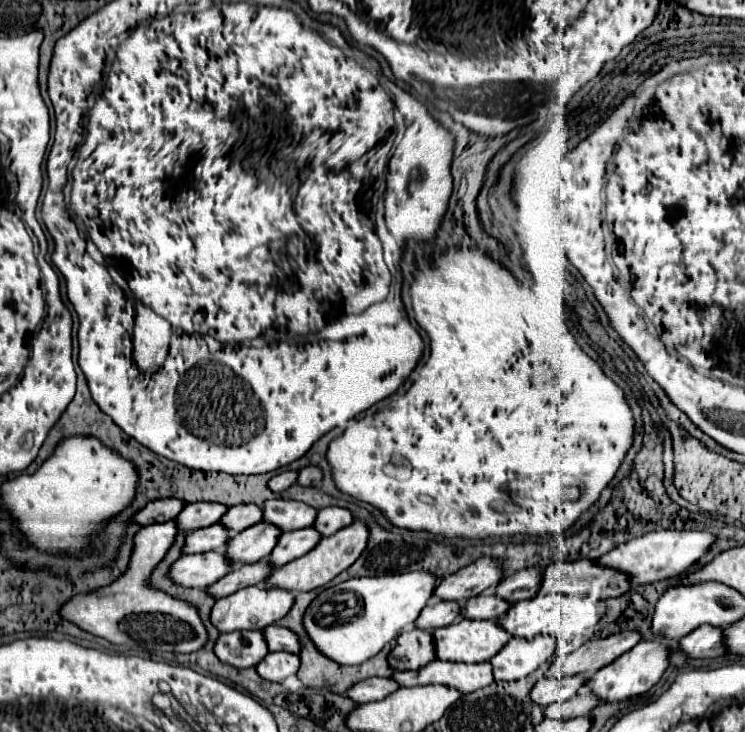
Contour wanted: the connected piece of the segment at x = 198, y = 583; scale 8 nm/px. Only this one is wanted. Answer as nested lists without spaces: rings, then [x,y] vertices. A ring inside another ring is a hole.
[[[204,552],[180,556],[168,570],[168,578],[184,588],[206,588],[228,574],[232,566],[224,560],[224,552]]]

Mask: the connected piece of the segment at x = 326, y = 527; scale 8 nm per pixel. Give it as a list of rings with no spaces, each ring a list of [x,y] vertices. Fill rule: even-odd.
[[[328,506],[318,510],[316,522],[312,524],[322,536],[332,536],[336,534],[340,528],[352,524],[352,512],[346,508],[338,508],[338,506]]]

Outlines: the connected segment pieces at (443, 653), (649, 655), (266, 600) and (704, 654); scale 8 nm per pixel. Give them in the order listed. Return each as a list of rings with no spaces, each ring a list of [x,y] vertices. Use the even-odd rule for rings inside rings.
[[[458,620],[456,624],[432,632],[438,660],[448,662],[486,662],[510,640],[494,620]]]
[[[638,642],[632,650],[616,658],[612,664],[600,668],[594,676],[588,678],[588,684],[584,684],[590,692],[594,692],[600,702],[620,702],[634,696],[640,696],[648,692],[662,676],[662,672],[668,668],[668,648],[658,642]]]
[[[248,586],[240,592],[234,592],[230,596],[224,596],[214,602],[210,610],[210,622],[220,630],[220,632],[234,632],[234,630],[262,630],[282,616],[288,614],[288,610],[294,604],[294,594],[282,588],[272,588],[264,590],[262,586]]]
[[[708,624],[696,628],[680,640],[680,650],[690,658],[716,658],[726,652],[722,638],[722,628],[712,628]]]

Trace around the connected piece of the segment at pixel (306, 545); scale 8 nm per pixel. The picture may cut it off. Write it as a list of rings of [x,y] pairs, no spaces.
[[[312,526],[304,528],[304,530],[282,532],[280,540],[276,542],[276,548],[270,552],[270,556],[266,560],[268,560],[268,564],[284,566],[290,560],[294,560],[296,556],[304,556],[306,552],[310,552],[310,548],[314,548],[318,540],[320,540],[320,534]]]

